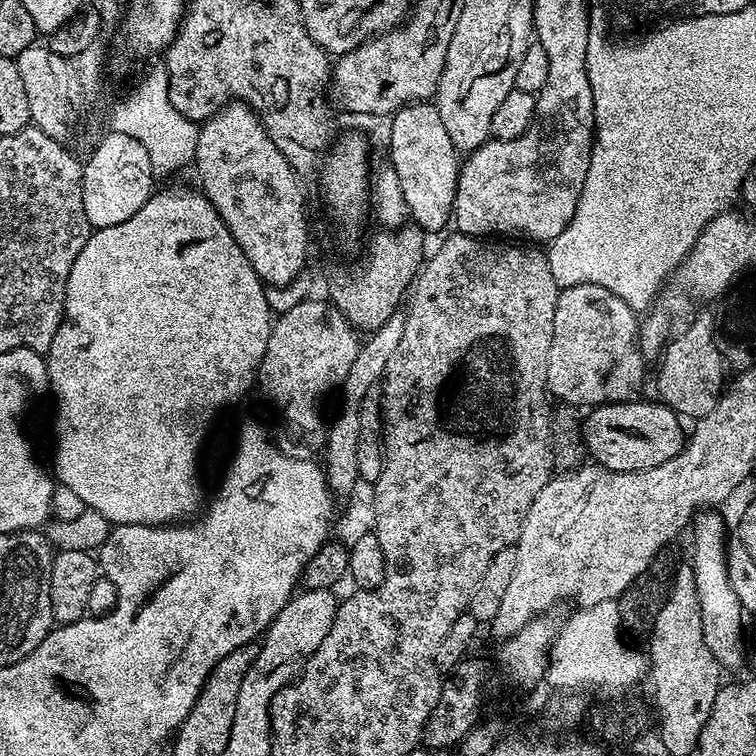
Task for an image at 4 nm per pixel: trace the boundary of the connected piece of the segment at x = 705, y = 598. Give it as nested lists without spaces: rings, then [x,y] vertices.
[[[700,510],[695,513],[690,525],[692,532],[692,561],[690,567],[694,574],[694,582],[698,590],[698,606],[702,614],[702,638],[706,640],[706,646],[710,648],[710,654],[714,656],[721,669],[736,668],[744,660],[744,640],[740,635],[744,632],[744,619],[746,613],[740,608],[738,595],[734,594],[727,578],[727,554],[725,552],[726,535],[724,536],[724,520],[716,510]]]

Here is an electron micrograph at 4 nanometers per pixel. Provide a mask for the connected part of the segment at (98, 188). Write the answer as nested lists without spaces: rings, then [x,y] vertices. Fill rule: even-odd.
[[[108,130],[99,140],[83,170],[83,209],[93,229],[118,226],[132,218],[155,191],[156,175],[150,154],[138,138]]]

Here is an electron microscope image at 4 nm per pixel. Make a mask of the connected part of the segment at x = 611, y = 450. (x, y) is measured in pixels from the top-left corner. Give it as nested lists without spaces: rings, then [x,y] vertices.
[[[639,400],[597,405],[585,415],[584,446],[599,467],[609,468],[611,472],[641,472],[670,462],[670,458],[684,449],[686,428],[684,432],[681,417],[661,401]]]

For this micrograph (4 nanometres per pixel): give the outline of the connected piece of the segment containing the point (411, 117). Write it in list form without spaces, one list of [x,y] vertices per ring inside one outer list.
[[[421,102],[419,104],[407,104],[404,108],[399,108],[391,117],[392,133],[388,136],[388,144],[392,147],[390,159],[394,170],[398,174],[398,183],[402,185],[402,194],[406,197],[406,206],[411,223],[417,228],[424,229],[425,233],[443,233],[444,227],[449,227],[454,216],[456,207],[456,187],[460,177],[461,157],[450,142],[450,134],[446,134],[446,126],[442,126],[442,118],[438,118],[438,110],[435,103]]]

